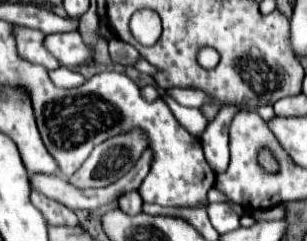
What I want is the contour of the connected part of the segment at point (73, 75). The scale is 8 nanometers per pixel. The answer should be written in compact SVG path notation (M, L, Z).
M70 68L52 70L50 80L60 88L78 88L80 84L84 84L84 76L78 74L76 70L70 70Z

